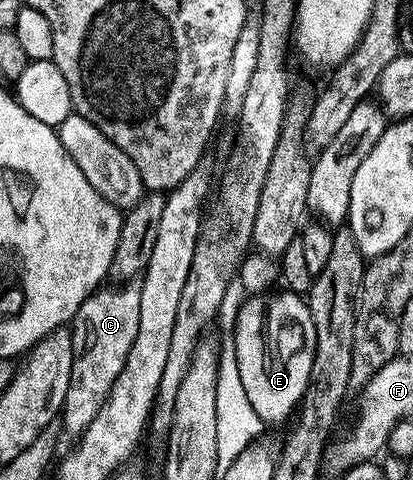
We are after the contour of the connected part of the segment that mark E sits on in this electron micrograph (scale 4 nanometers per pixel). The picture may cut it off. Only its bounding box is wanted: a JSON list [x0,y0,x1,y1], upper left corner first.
[232,292,315,424]

